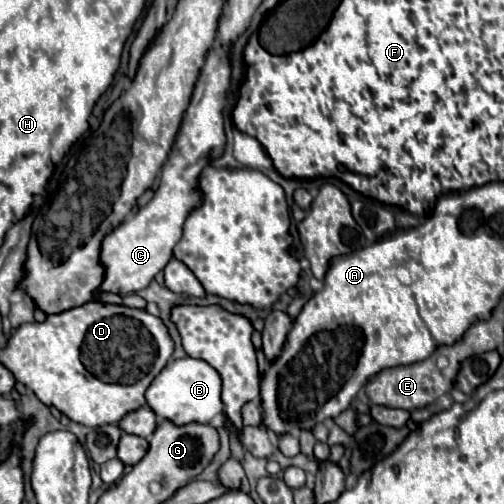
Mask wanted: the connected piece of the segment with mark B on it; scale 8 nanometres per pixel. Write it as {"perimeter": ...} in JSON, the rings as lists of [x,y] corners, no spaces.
{"perimeter":[[[181,358],[167,362],[159,376],[151,382],[145,392],[147,406],[161,418],[173,422],[175,426],[185,426],[191,422],[209,424],[217,414],[223,412],[221,404],[221,378],[215,368],[195,358]]]}

